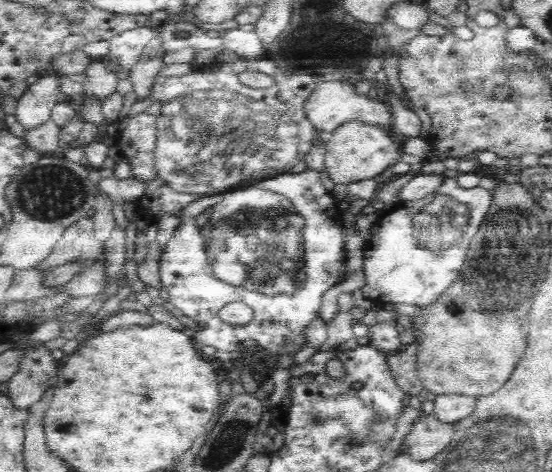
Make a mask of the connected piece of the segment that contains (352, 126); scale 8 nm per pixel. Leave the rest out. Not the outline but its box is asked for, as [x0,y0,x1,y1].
[326,119,402,184]

